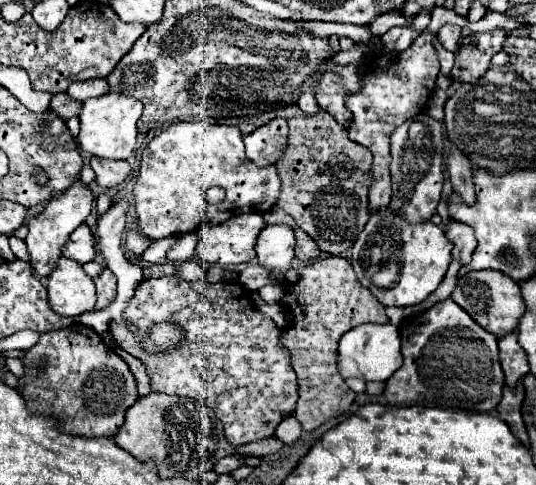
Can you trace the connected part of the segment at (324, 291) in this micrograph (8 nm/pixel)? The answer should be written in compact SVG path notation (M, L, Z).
M328 255L324 259L300 265L296 281L288 283L282 275L278 285L284 287L284 307L292 313L292 327L282 331L280 343L290 349L292 367L298 375L300 399L294 417L304 431L312 431L332 417L350 411L356 395L340 377L336 367L336 347L342 333L362 323L388 323L384 305L356 279L350 261L342 255Z

